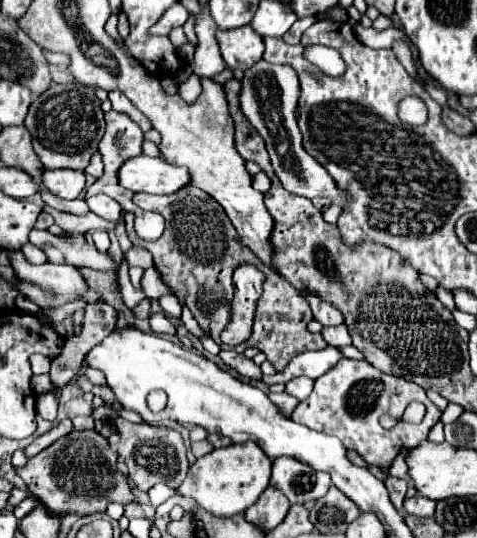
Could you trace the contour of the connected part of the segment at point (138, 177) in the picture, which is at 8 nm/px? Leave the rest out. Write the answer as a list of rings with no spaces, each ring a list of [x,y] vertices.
[[[134,157],[122,165],[118,171],[120,185],[132,191],[170,195],[190,185],[190,175],[186,167],[176,167],[156,157]]]

